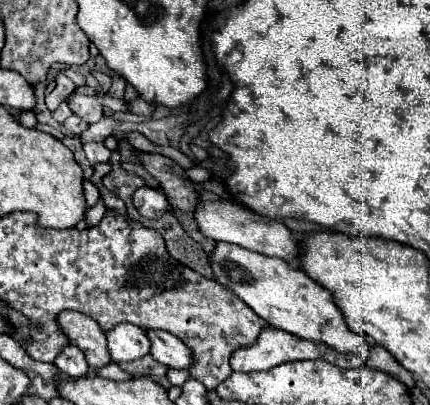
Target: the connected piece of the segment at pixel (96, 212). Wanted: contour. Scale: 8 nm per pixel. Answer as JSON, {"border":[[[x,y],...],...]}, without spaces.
{"border":[[[101,198],[94,206],[88,206],[86,209],[86,224],[88,227],[98,225],[104,217],[106,210],[106,206]]]}

